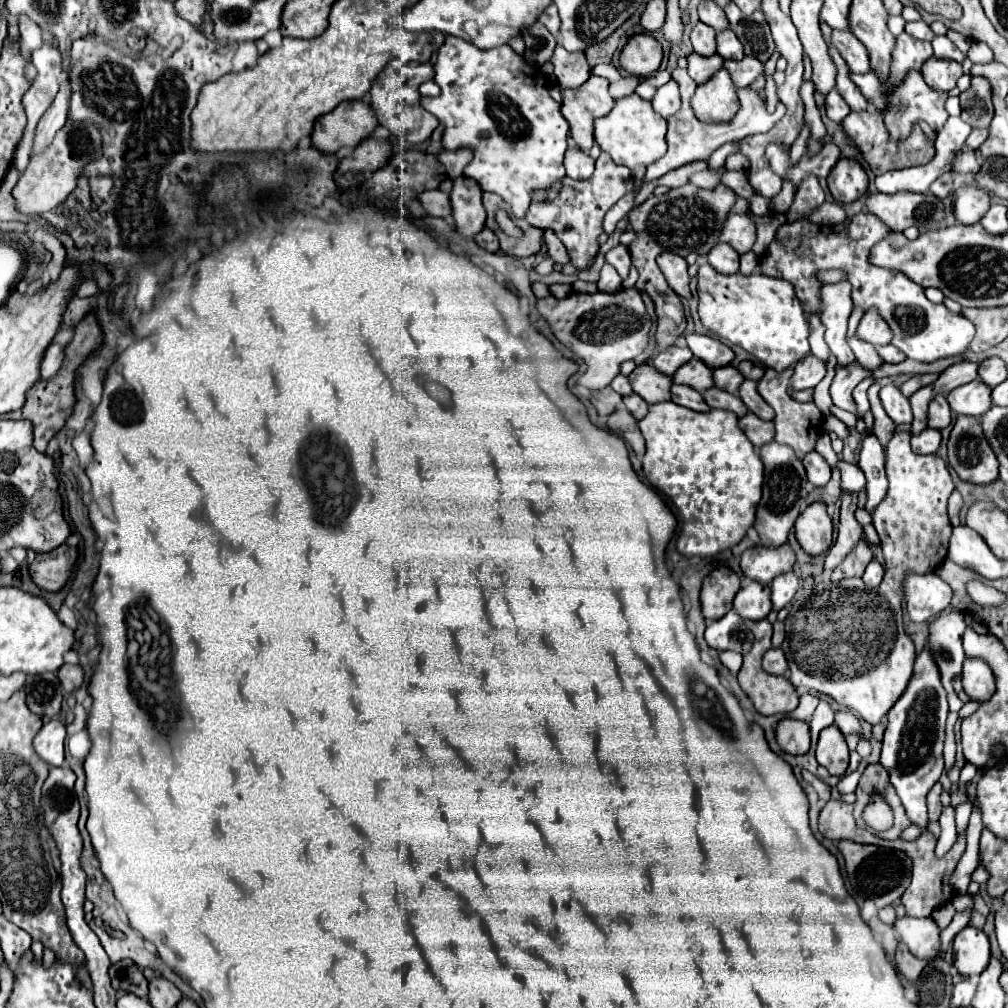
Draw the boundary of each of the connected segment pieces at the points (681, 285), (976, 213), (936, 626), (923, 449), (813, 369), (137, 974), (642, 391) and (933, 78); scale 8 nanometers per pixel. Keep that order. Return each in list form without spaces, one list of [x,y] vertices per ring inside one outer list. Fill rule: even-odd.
[[[664,252],[658,258],[658,266],[664,274],[664,278],[668,280],[668,286],[684,300],[688,300],[690,294],[690,276],[688,276],[688,264],[682,256],[672,254],[672,252]]]
[[[964,186],[952,194],[952,210],[960,224],[978,224],[990,206],[990,196],[976,188]]]
[[[950,612],[932,620],[930,634],[928,634],[928,648],[938,666],[942,686],[948,694],[950,710],[960,710],[964,706],[952,688],[952,680],[960,676],[962,662],[966,658],[962,648],[964,630],[966,630],[964,616],[960,612]]]
[[[926,428],[920,434],[912,434],[912,450],[916,454],[934,454],[940,446],[940,440],[942,440],[940,430]]]
[[[808,356],[804,360],[800,360],[794,366],[794,376],[790,380],[790,386],[794,390],[806,390],[806,388],[814,388],[822,378],[826,376],[826,364],[822,360],[818,360],[816,356]]]
[[[120,960],[110,966],[110,980],[116,990],[132,992],[140,998],[148,996],[148,980],[132,960]]]
[[[642,364],[632,370],[628,376],[632,390],[644,398],[648,404],[658,404],[670,400],[670,386],[672,378],[660,374],[652,364]]]
[[[930,56],[922,66],[922,76],[928,86],[942,92],[950,92],[952,88],[956,88],[958,78],[962,76],[962,64]]]

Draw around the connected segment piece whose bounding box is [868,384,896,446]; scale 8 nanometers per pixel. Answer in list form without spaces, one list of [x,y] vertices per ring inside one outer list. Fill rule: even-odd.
[[[872,384],[872,386],[868,388],[870,412],[874,414],[874,428],[872,428],[872,432],[880,438],[882,446],[886,446],[886,444],[888,444],[888,438],[892,438],[892,434],[894,434],[896,424],[894,424],[894,422],[890,420],[890,416],[884,412],[884,408],[882,408],[882,404],[880,404],[880,398],[878,398],[878,390],[880,390],[878,384]]]

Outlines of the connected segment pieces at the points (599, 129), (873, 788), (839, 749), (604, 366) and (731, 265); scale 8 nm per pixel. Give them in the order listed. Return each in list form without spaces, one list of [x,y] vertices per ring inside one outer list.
[[[638,94],[624,96],[616,100],[610,114],[598,118],[594,122],[594,138],[602,152],[610,154],[616,164],[624,164],[630,168],[634,178],[642,178],[644,170],[656,162],[656,158],[662,158],[666,152],[666,118],[662,118],[658,112],[652,110],[648,100],[642,100]]]
[[[870,764],[870,766],[862,772],[860,784],[858,784],[858,788],[856,788],[854,818],[856,818],[856,822],[858,822],[860,828],[868,828],[866,822],[862,820],[862,812],[864,812],[864,806],[868,804],[868,800],[870,800],[870,796],[872,796],[874,792],[878,792],[878,794],[884,796],[884,800],[886,800],[888,806],[892,808],[894,820],[896,820],[896,822],[894,822],[896,830],[882,832],[880,836],[886,838],[886,840],[896,840],[896,838],[898,838],[896,834],[902,830],[902,828],[900,828],[900,816],[902,816],[900,812],[902,812],[902,806],[900,806],[900,800],[898,800],[896,792],[892,790],[892,784],[890,784],[890,780],[888,780],[888,772],[886,772],[880,764]]]
[[[828,726],[820,732],[816,744],[816,760],[832,776],[844,776],[848,768],[848,746],[844,734],[840,734],[836,726]]]
[[[634,288],[620,290],[616,294],[572,292],[562,300],[546,296],[536,300],[536,310],[546,318],[558,342],[562,342],[586,364],[586,372],[578,378],[578,384],[590,390],[606,388],[620,372],[620,364],[636,358],[646,348],[648,332],[652,328],[640,292]]]
[[[718,242],[706,256],[708,264],[720,274],[736,274],[738,272],[738,258],[740,258],[740,254],[724,242]]]

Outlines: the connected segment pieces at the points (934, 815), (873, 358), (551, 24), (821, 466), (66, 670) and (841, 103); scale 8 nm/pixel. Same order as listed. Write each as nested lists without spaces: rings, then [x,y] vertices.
[[[940,782],[934,784],[934,788],[928,792],[928,816],[930,816],[930,820],[938,820],[938,816],[940,816],[940,810],[942,810],[940,792],[942,792]]]
[[[858,336],[848,338],[848,344],[850,344],[856,360],[858,360],[862,366],[866,366],[866,368],[878,368],[878,366],[884,362],[884,360],[876,354],[876,348],[874,348],[872,344],[862,342]]]
[[[550,4],[550,6],[538,16],[538,22],[542,22],[544,26],[548,26],[548,30],[550,30],[552,34],[556,34],[556,30],[558,30],[558,26],[560,26],[560,18],[558,18],[556,6]]]
[[[818,452],[806,454],[806,458],[802,460],[802,464],[804,464],[804,468],[806,468],[808,480],[810,480],[814,486],[824,486],[824,484],[828,484],[828,480],[830,480],[830,466],[828,466],[828,462],[826,462]]]
[[[64,664],[60,668],[60,682],[66,692],[74,692],[84,684],[84,670],[80,664]]]
[[[838,90],[826,94],[826,114],[834,122],[842,122],[850,114],[850,106],[846,104],[846,100],[840,96]]]

